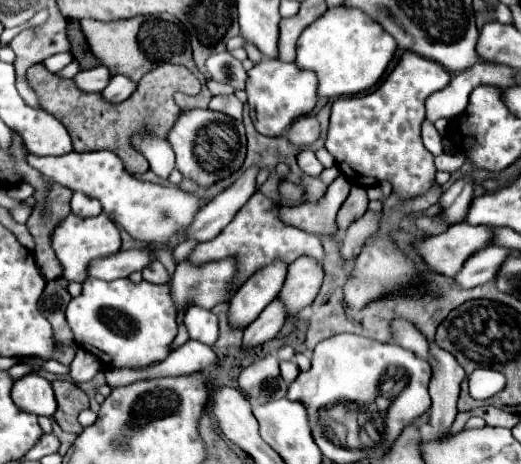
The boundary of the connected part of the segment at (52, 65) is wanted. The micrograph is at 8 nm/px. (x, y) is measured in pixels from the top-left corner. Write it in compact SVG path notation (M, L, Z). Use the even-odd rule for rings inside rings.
M61 52L61 54L53 54L49 58L43 60L43 66L49 70L49 72L59 72L61 68L65 68L69 62L71 62L71 54L69 52Z

